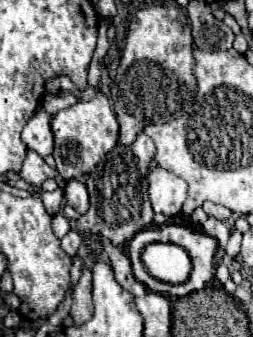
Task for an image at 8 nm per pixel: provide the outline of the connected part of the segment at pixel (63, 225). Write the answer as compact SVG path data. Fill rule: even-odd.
M57 213L57 215L53 215L53 233L61 239L67 231L71 229L71 225L69 225L69 219L63 215L63 213Z

